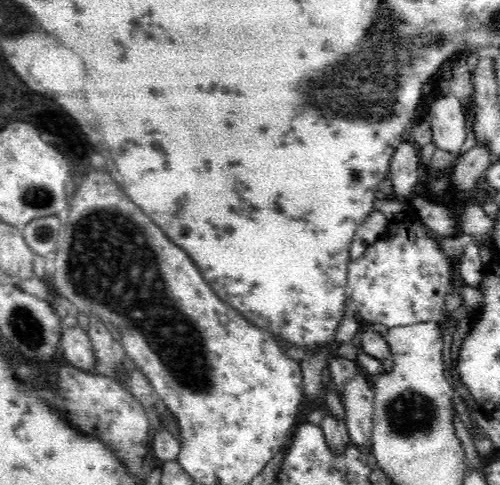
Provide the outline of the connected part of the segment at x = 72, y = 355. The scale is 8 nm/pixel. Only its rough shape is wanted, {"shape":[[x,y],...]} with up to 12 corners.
{"shape":[[80,327],[61,334],[58,348],[72,365],[89,372],[96,362]]}

